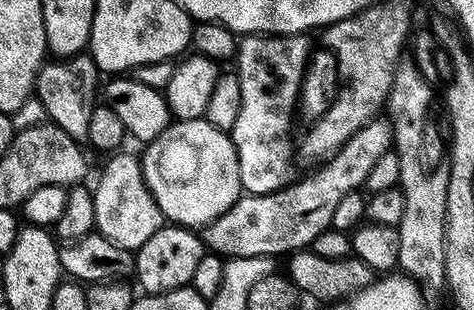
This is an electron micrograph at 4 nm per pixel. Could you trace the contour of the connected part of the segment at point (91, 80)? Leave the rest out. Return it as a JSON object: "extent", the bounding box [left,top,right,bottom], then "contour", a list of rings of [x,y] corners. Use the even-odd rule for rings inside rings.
{"extent":[34,53,100,141],"contour":[[[88,53],[69,57],[54,57],[43,62],[34,82],[34,95],[42,102],[46,110],[45,118],[54,123],[68,137],[82,141],[88,133],[88,121],[92,118],[92,109],[100,95],[100,72],[94,58]]]}

